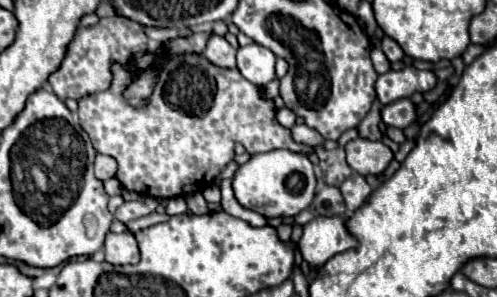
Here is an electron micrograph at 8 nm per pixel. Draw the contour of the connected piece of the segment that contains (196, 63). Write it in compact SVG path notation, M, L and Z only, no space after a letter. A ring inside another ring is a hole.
M198 54L174 56L164 66L154 96L144 108L128 106L122 96L122 90L132 78L126 68L112 62L110 70L110 88L82 98L78 102L78 116L92 146L100 154L116 158L116 178L132 192L156 200L202 192L214 184L218 174L234 158L234 146L238 142L250 154L276 148L300 154L312 152L312 148L296 144L290 130L276 122L274 102L266 100L262 90L248 82L240 70L212 66Z

